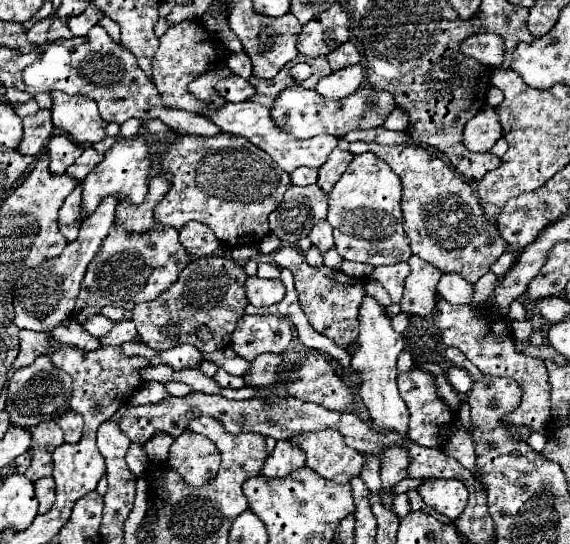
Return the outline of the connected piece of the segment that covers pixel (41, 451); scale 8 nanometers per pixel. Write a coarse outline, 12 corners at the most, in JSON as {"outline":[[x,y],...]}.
{"outline":[[56,422],[30,428],[32,464],[24,476],[34,482],[52,474],[52,452],[64,444]]}

